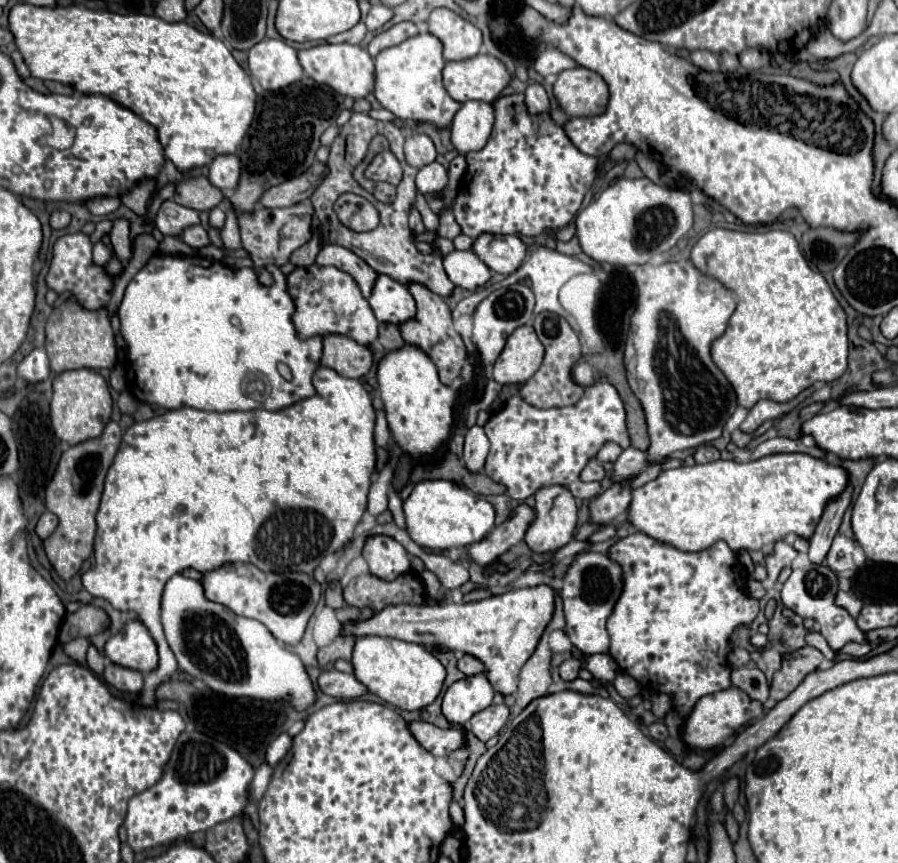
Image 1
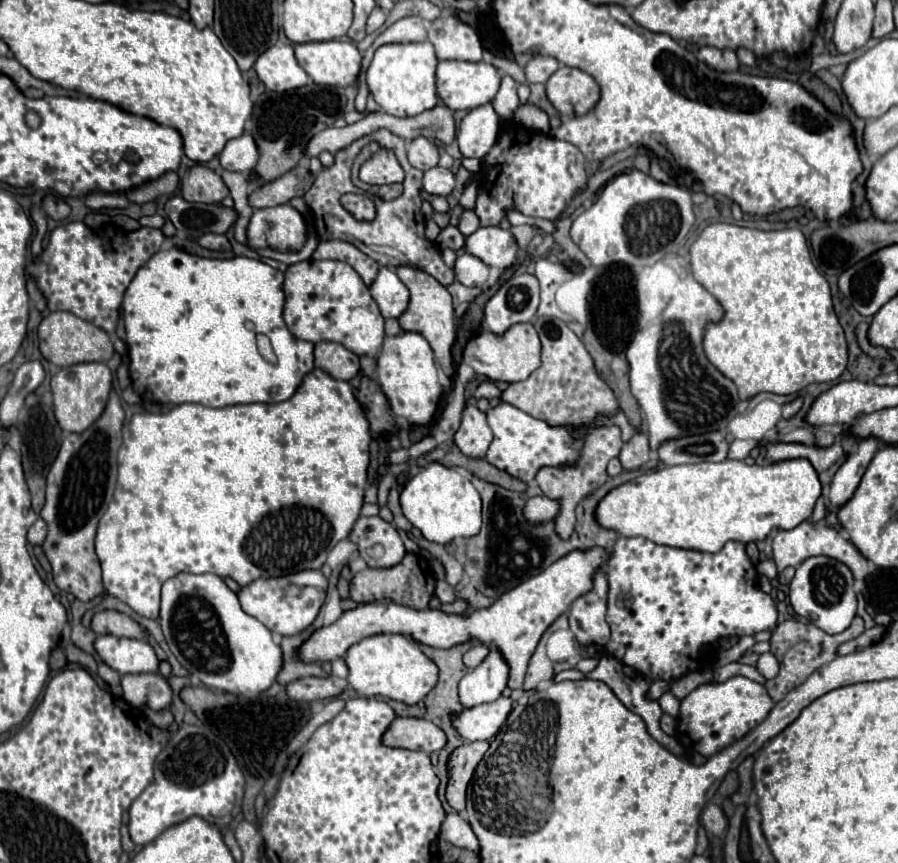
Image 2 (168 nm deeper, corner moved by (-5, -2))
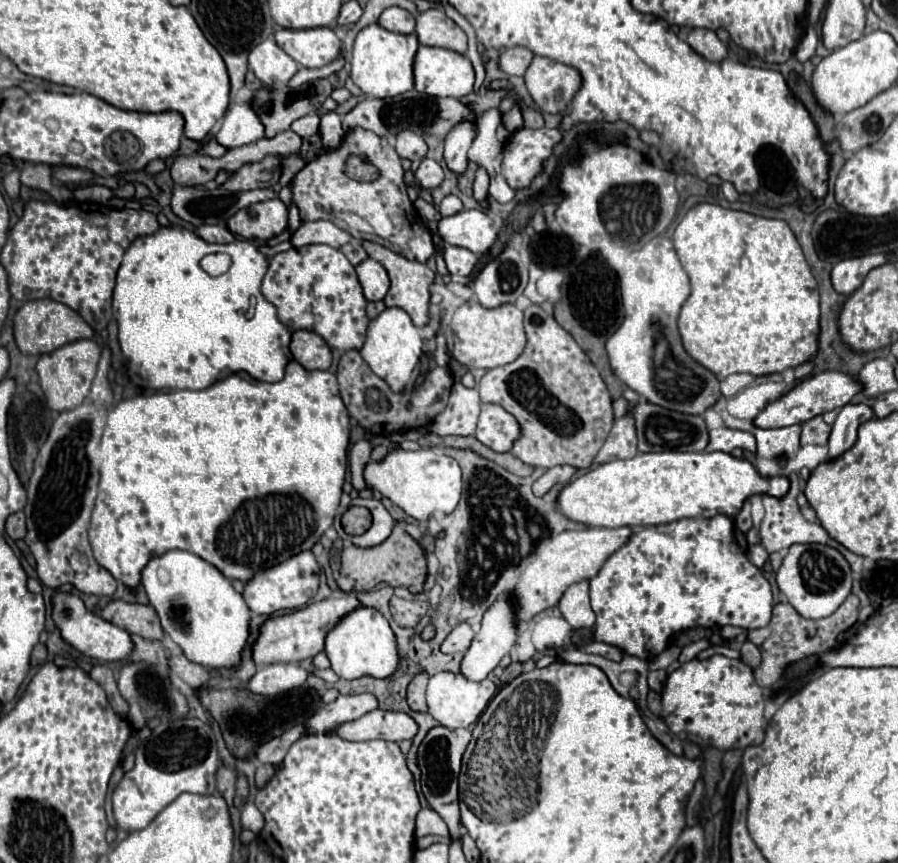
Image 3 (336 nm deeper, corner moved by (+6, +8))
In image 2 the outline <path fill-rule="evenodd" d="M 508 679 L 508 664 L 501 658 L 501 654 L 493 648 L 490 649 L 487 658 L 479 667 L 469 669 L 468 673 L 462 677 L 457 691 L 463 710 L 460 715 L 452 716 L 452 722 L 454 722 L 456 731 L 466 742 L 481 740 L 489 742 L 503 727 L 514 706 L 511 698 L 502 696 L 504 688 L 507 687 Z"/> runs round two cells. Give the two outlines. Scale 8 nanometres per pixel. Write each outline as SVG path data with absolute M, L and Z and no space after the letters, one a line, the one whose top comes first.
M491 648L483 663L469 669L460 680L457 691L461 706L471 709L496 701L507 687L508 679L508 664L496 649Z
M500 696L496 701L463 709L460 715L452 716L452 722L466 742L489 742L503 727L513 706L511 698Z

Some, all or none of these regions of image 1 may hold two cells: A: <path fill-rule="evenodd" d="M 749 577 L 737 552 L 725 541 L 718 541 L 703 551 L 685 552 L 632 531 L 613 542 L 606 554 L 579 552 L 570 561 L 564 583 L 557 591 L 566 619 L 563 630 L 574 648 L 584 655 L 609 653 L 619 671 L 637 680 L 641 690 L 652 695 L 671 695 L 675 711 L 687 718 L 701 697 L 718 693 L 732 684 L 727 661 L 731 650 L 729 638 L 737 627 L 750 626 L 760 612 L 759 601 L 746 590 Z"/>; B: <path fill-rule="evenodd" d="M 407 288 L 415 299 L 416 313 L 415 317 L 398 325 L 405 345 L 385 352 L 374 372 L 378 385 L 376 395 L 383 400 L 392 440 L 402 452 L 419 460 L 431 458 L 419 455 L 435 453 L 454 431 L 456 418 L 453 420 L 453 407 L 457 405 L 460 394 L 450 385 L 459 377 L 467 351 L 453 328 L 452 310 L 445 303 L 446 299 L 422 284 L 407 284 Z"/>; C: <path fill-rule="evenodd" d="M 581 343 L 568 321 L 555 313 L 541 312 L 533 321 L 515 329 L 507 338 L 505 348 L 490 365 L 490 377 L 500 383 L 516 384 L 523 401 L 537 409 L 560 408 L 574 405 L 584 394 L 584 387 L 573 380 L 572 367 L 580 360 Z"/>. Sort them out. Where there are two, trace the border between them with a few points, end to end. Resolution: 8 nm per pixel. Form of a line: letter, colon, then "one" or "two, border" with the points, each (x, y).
A: two, border (606, 553), (622, 572), (621, 592), (605, 622), (605, 628), (609, 637), (608, 652)
B: two, border (405, 343), (418, 346), (434, 364), (438, 378), (449, 386)
C: two, border (532, 322), (534, 333), (543, 347), (542, 360), (536, 371), (519, 386)

